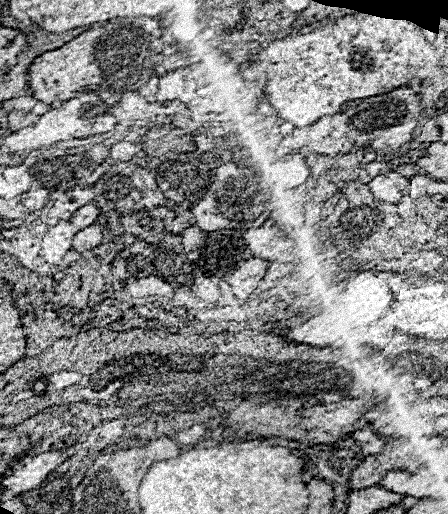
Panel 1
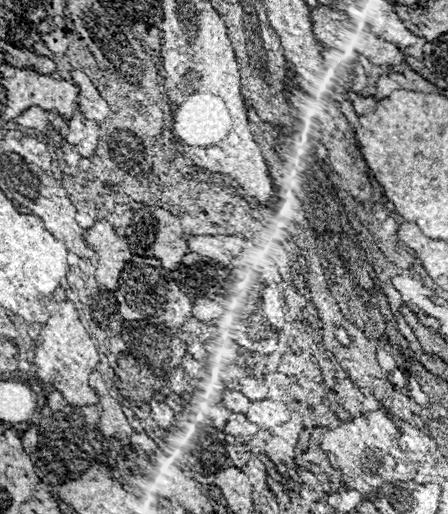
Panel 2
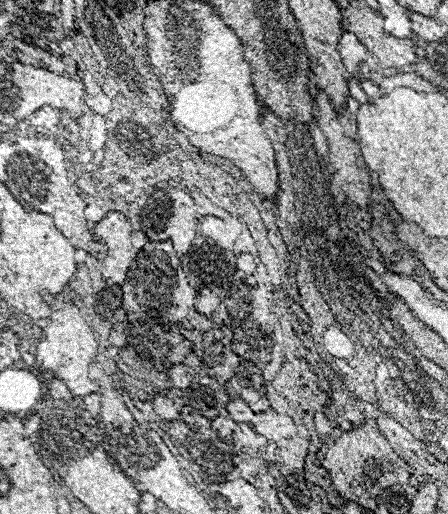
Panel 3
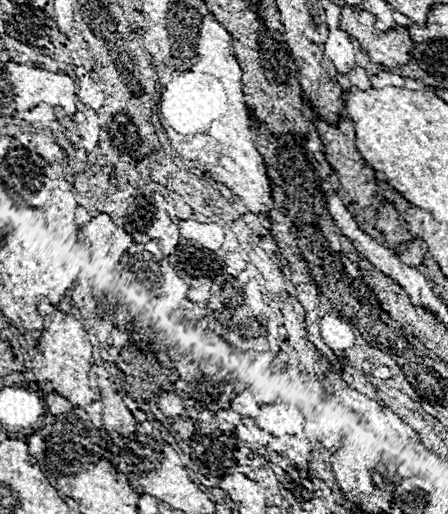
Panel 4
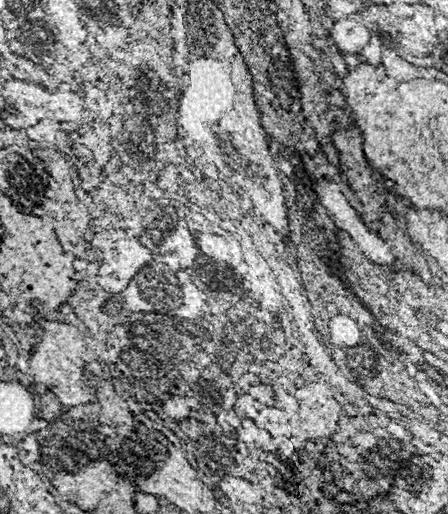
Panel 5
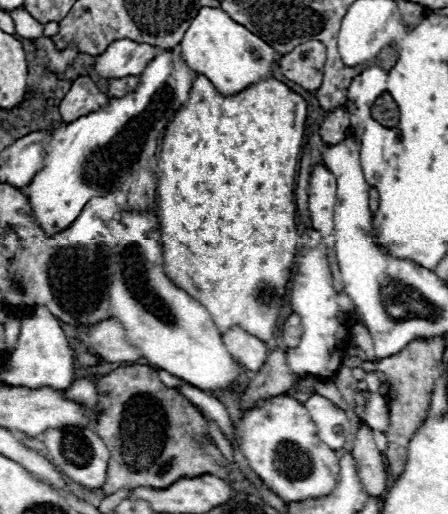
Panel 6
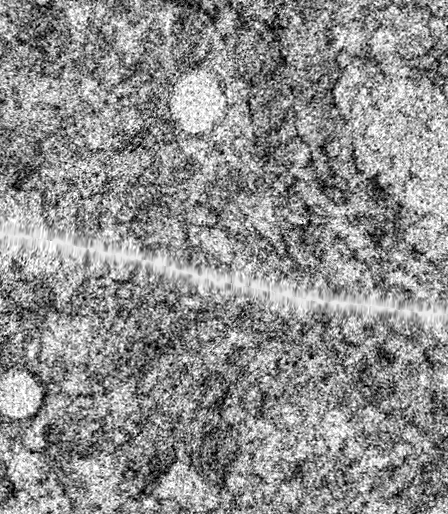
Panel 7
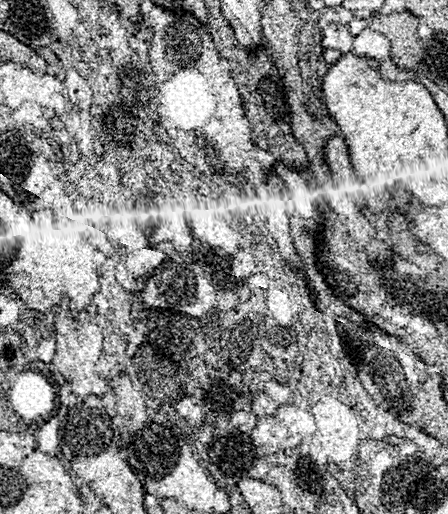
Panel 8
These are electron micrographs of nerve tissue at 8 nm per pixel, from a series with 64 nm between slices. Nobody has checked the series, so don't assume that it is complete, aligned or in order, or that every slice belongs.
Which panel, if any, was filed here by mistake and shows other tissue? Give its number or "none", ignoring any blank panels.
6

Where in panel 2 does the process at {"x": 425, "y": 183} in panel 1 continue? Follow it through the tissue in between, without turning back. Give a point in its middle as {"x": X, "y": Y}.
{"x": 92, "y": 105}

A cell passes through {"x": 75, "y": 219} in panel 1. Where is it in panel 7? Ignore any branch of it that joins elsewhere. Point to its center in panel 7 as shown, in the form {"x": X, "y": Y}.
{"x": 254, "y": 398}

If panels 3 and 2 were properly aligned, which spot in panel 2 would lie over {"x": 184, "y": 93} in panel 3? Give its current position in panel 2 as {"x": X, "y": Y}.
{"x": 189, "y": 101}

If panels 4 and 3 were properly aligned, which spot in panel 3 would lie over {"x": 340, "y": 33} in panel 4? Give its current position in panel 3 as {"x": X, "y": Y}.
{"x": 354, "y": 33}

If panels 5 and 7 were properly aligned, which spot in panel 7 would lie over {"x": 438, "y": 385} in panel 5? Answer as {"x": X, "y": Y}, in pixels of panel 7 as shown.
{"x": 443, "y": 396}

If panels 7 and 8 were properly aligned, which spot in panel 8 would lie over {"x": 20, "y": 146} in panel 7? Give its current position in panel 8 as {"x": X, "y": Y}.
{"x": 8, "y": 151}

